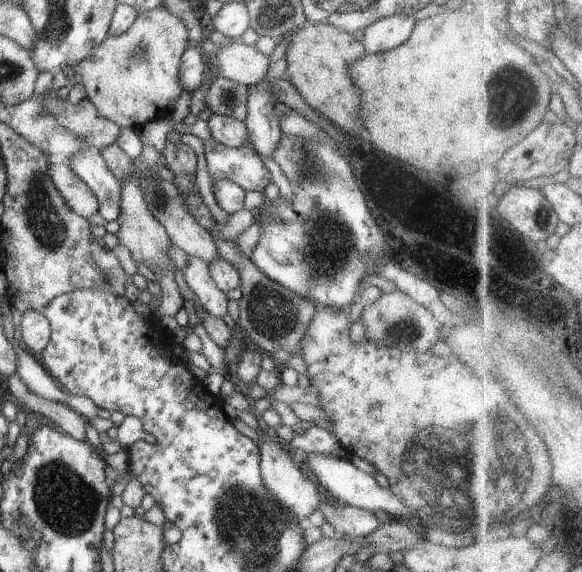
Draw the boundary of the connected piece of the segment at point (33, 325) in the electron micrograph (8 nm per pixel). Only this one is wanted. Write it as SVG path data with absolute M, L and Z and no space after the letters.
M33 310L23 312L22 322L18 329L21 333L22 346L39 357L51 337L50 322L46 320L44 313Z

